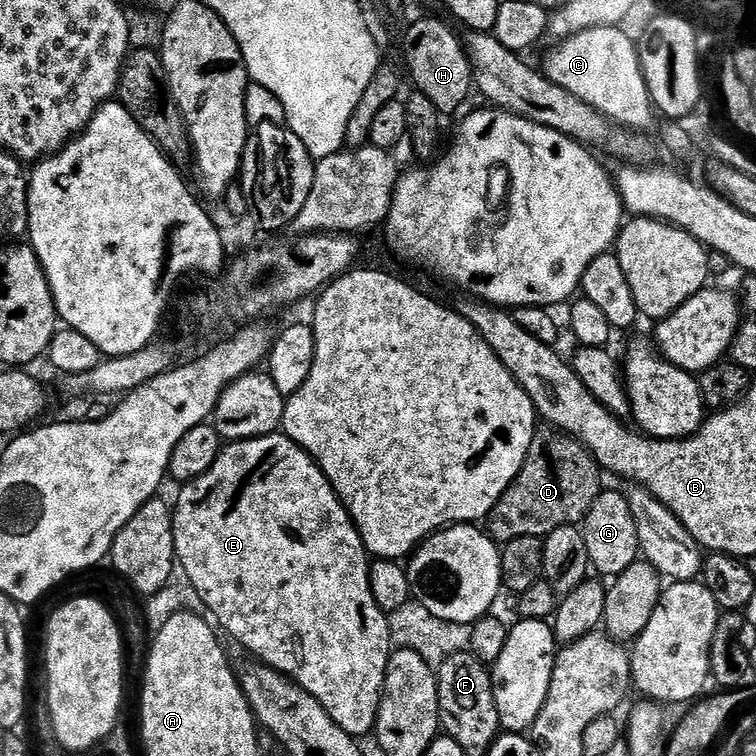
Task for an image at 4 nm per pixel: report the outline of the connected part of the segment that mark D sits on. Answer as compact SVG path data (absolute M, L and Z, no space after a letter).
M541 427L530 442L522 470L487 517L487 531L493 540L507 542L527 536L543 538L567 524L579 525L601 494L600 476L600 465L584 445L557 428Z

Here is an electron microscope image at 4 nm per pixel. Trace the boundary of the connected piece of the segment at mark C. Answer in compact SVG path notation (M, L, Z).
M620 26L587 28L576 32L573 36L561 39L557 43L560 45L545 58L542 71L550 82L562 86L562 90L570 90L570 94L574 94L582 102L598 110L612 123L629 130L641 130L640 128L648 128L652 124L652 112L654 116L652 94L644 81L644 75L640 69L640 56L636 52L633 37L631 35L628 37L622 29L623 27Z

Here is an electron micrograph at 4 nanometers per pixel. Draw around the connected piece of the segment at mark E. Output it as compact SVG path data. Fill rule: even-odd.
M283 434L229 443L221 451L214 466L206 470L206 474L202 474L196 480L187 481L181 487L180 497L172 513L172 521L179 567L184 568L190 582L194 582L194 590L198 590L209 613L213 617L216 615L215 623L221 629L224 627L242 647L249 648L260 659L257 661L284 673L289 680L295 680L301 688L305 688L324 707L326 714L330 714L330 718L334 718L334 722L338 722L338 726L346 730L346 734L357 738L363 738L367 732L369 735L376 727L380 694L384 691L388 659L392 656L394 648L388 629L389 617L379 608L371 592L370 557L358 534L356 523L352 521L351 514L345 510L343 502L336 496L336 491L330 486L324 471L316 465L315 460Z

